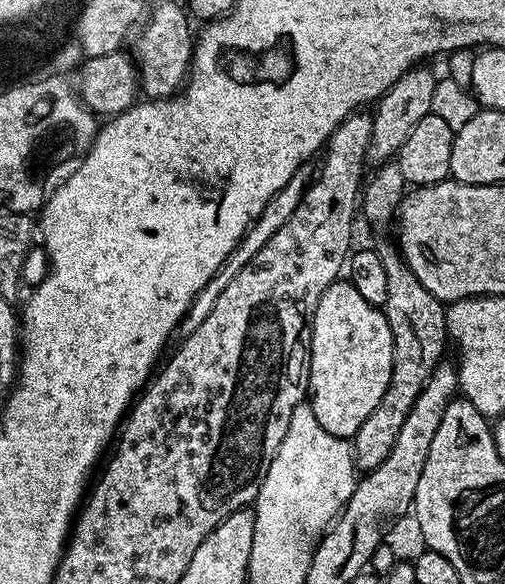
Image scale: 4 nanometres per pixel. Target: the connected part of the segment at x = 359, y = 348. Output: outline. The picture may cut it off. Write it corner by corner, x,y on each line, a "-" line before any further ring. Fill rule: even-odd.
340,279
333,282
317,299
317,311
311,324
311,366
309,367
309,383
307,392
313,415
317,415
317,423
329,431
329,435
344,439
354,438
355,433
373,415
377,403
381,403
381,395
389,387
389,379
393,371
393,331
387,322
386,312
380,306
369,303
353,287
350,280

